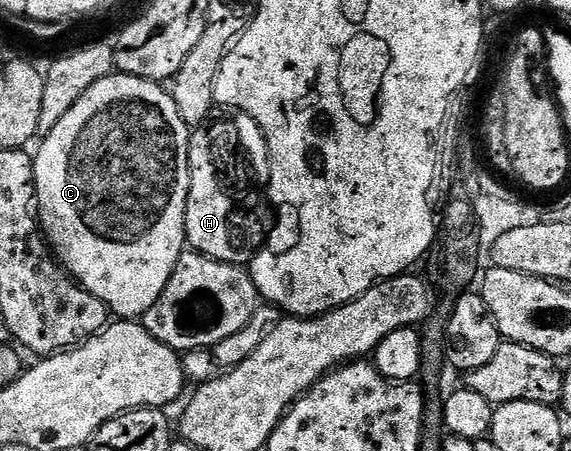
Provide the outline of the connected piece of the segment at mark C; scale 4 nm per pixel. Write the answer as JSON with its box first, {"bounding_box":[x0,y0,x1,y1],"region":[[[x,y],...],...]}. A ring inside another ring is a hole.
{"bounding_box":[33,71,191,319],"region":[[[114,71],[108,77],[99,79],[81,97],[75,105],[59,121],[50,133],[44,134],[45,142],[41,150],[33,157],[33,182],[37,188],[37,208],[35,210],[42,234],[58,262],[66,273],[91,295],[95,295],[109,308],[110,314],[121,319],[141,319],[151,307],[165,294],[169,280],[173,278],[175,267],[181,254],[186,252],[185,212],[187,211],[187,195],[191,175],[189,174],[189,134],[190,126],[179,115],[179,107],[175,107],[172,92],[164,84],[148,81],[142,77],[132,77],[120,71]]]}

